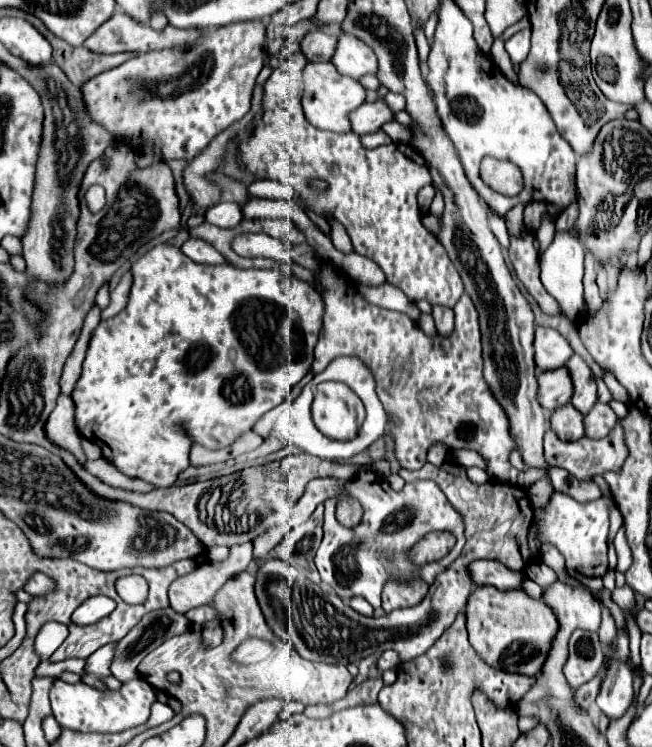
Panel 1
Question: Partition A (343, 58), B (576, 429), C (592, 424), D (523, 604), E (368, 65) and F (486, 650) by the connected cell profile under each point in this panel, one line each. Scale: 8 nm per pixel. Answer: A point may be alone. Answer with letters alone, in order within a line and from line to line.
A E
B
C
D F

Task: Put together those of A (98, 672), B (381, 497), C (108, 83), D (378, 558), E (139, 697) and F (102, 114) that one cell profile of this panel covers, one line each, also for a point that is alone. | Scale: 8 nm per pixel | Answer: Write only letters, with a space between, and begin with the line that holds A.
A
B D
C F
E

